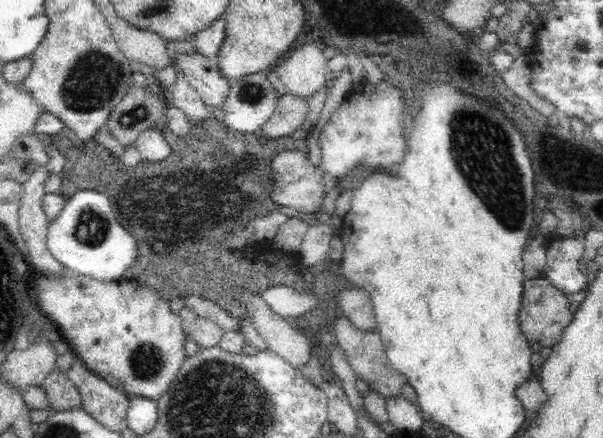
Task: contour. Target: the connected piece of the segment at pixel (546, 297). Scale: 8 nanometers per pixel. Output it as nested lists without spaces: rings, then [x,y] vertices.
[[[544,276],[525,279],[523,302],[519,310],[519,326],[529,342],[539,342],[541,346],[555,346],[561,338],[563,329],[571,322],[569,299],[566,294],[557,290]]]

